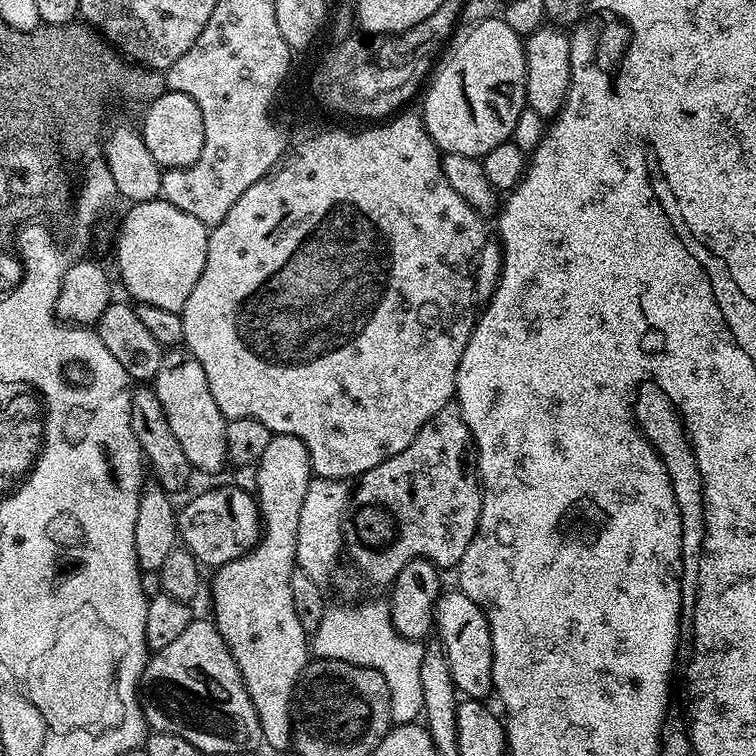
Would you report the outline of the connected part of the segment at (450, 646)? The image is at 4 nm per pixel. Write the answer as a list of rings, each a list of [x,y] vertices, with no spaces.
[[[459,590],[441,591],[436,600],[436,623],[434,625],[435,635],[440,635],[439,645],[444,649],[452,680],[456,683],[456,691],[461,697],[469,700],[487,701],[488,695],[493,695],[492,686],[492,639],[490,638],[490,626],[484,612],[477,604],[468,597],[465,592]]]

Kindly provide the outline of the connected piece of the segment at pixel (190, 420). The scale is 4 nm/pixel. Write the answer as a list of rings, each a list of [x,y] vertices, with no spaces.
[[[180,346],[165,351],[154,387],[158,402],[162,402],[162,410],[166,413],[166,422],[170,422],[170,430],[174,438],[178,438],[178,446],[182,446],[182,454],[186,454],[193,469],[197,473],[222,471],[224,464],[229,463],[226,450],[228,421],[222,410],[218,410],[214,394],[210,394],[210,382],[206,382],[206,370],[202,370],[198,358]]]

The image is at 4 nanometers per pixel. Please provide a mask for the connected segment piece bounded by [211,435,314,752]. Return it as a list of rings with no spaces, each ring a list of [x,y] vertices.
[[[273,435],[270,446],[255,464],[257,490],[255,498],[260,506],[262,531],[256,547],[242,558],[226,562],[215,569],[212,580],[212,612],[216,629],[222,634],[234,662],[244,679],[250,702],[258,714],[262,738],[267,747],[276,752],[292,748],[292,702],[296,699],[296,683],[304,674],[304,667],[310,659],[310,636],[302,630],[298,614],[294,611],[294,598],[290,594],[290,578],[297,571],[296,547],[298,546],[298,518],[302,514],[302,501],[314,478],[310,454],[306,446],[293,436]]]

